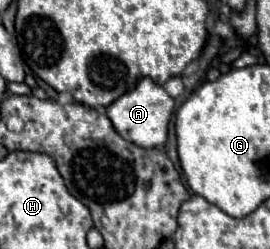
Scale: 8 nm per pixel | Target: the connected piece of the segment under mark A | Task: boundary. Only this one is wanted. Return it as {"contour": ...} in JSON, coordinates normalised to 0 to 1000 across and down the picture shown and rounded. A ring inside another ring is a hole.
{"contour":[[[522,317],[507,333],[507,349],[463,382],[448,382],[426,414],[411,414],[396,430],[396,462],[419,486],[426,526],[441,526],[441,542],[485,574],[500,574],[507,590],[530,598],[574,598],[574,590],[604,590],[619,574],[619,502],[641,454],[648,406],[641,390],[574,325],[559,317]]]}

